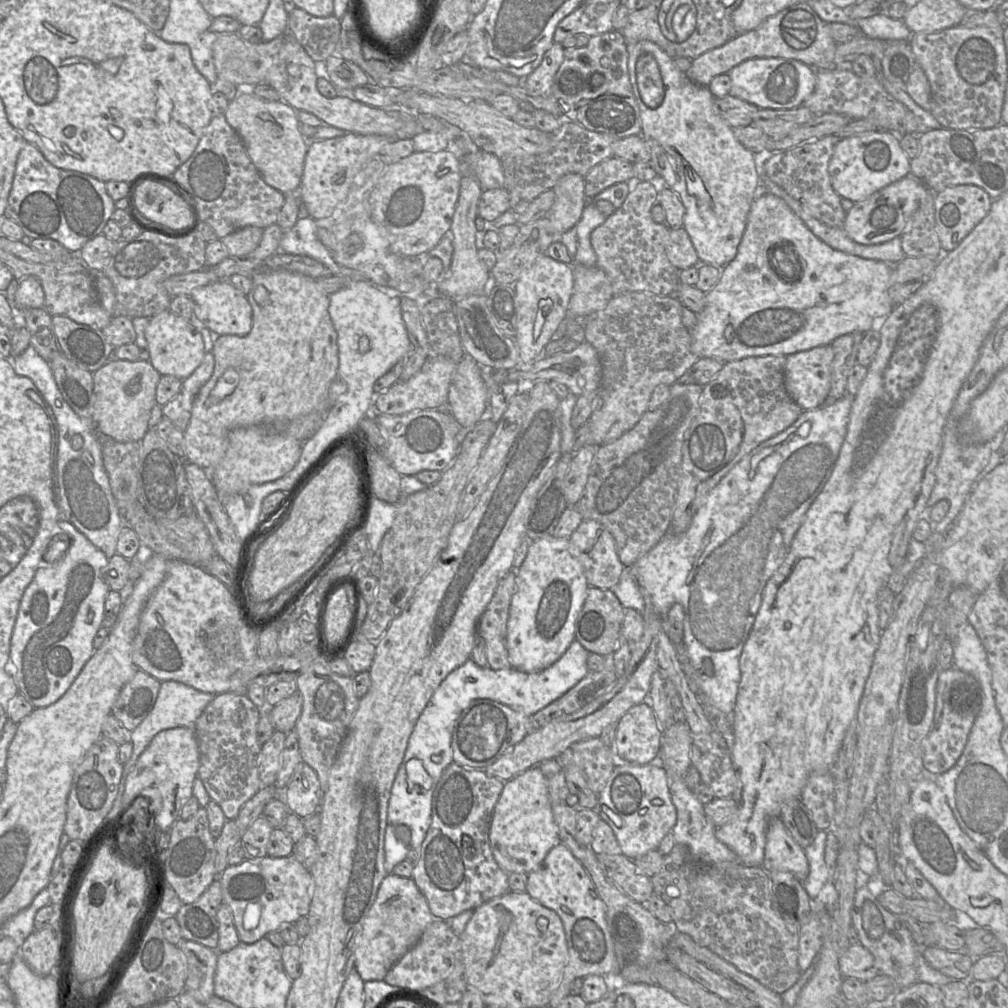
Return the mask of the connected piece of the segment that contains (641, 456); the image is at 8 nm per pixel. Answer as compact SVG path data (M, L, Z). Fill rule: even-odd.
M675 382L669 386L667 399L655 410L646 411L636 425L622 436L599 446L589 470L582 496L574 507L584 520L603 524L615 539L617 554L630 567L654 547L670 530L676 502L685 432L699 411L702 386Z

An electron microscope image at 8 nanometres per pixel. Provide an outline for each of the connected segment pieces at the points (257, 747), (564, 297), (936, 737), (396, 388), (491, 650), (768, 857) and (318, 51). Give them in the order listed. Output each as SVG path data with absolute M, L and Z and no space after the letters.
M226 692L215 695L195 723L195 734L200 752L198 777L211 800L221 807L227 820L235 819L241 807L263 786L259 777L262 745L257 737L260 717L261 710L245 694Z
M541 255L526 268L513 284L517 303L517 332L515 344L520 365L532 365L543 353L559 324L567 317L567 308L573 289L572 266L558 262L548 255Z
M955 666L940 671L936 685L934 721L930 732L923 741L925 770L939 775L956 764L965 748L981 704L982 689L975 677Z
M430 349L421 369L407 381L397 381L389 389L375 394L374 405L379 414L402 415L412 410L445 409L448 402L448 390L457 363L440 355L433 354Z
M509 571L499 581L478 623L478 637L485 642L488 666L492 670L511 668L506 648L506 635L510 603L515 590L516 573Z
M778 816L771 817L768 821L762 866L768 873L790 872L801 883L809 874L809 864L804 849L791 837Z
M296 7L288 16L288 32L314 62L326 61L336 54L341 21L334 15L325 18L315 17Z

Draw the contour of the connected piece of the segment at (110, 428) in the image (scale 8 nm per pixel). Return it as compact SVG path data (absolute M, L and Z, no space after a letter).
M111 358L93 373L93 422L100 433L118 442L141 442L149 426L151 410L156 403L156 387L161 374L150 362Z

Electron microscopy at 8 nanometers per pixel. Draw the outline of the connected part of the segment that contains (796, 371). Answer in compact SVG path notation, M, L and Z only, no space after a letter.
M830 345L786 356L785 389L803 410L812 410L824 405L831 387L833 358L834 352Z

